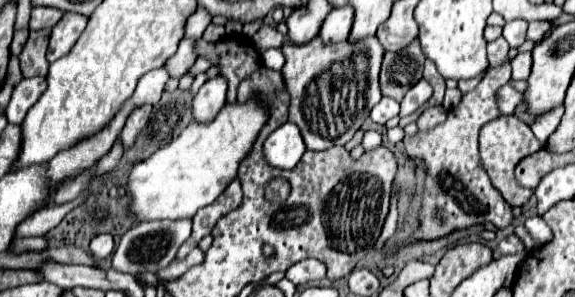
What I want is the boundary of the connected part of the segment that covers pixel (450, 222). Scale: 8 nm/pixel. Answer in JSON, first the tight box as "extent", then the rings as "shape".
{"extent":[404,36,512,244],"shape":[[[500,36],[488,44],[490,68],[484,80],[470,92],[466,92],[456,108],[448,112],[444,124],[432,130],[418,132],[414,136],[404,136],[404,150],[408,158],[420,158],[426,164],[426,180],[422,194],[422,208],[418,212],[420,226],[408,238],[408,244],[418,240],[436,240],[448,236],[456,230],[470,226],[482,226],[486,220],[496,228],[506,228],[512,218],[512,208],[500,198],[500,192],[490,184],[486,170],[478,164],[478,132],[492,118],[500,116],[496,104],[496,92],[510,80],[510,64],[506,62],[508,44]]]}

